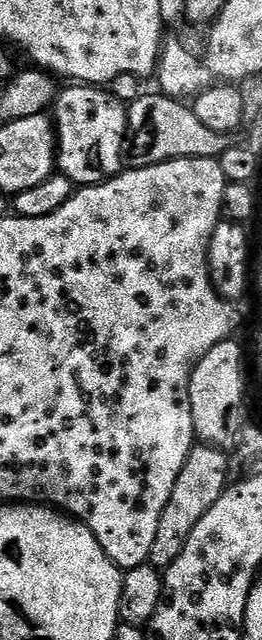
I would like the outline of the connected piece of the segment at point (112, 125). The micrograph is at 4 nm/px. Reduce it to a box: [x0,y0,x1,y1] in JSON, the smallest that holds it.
[52,85,128,188]

